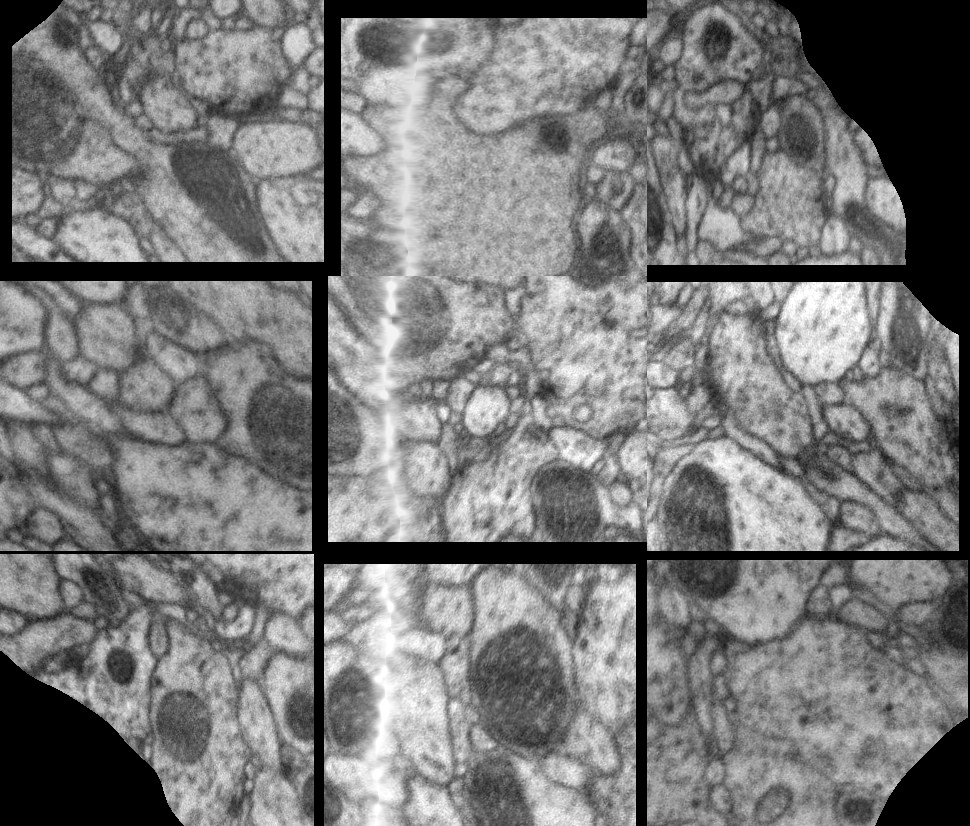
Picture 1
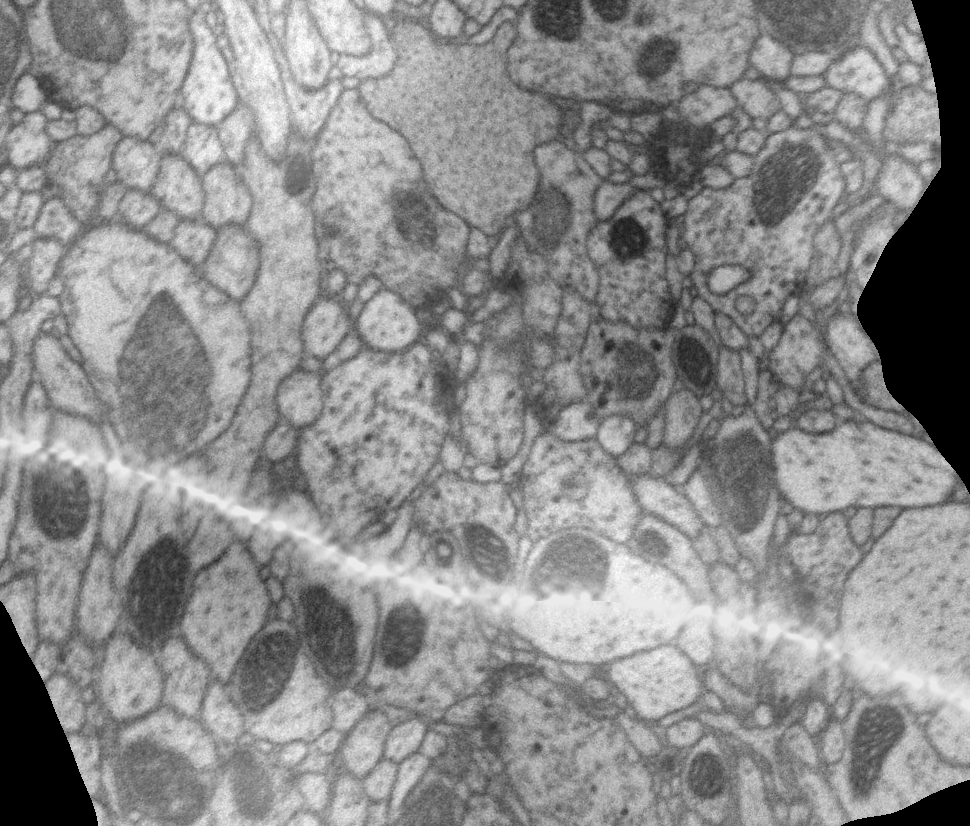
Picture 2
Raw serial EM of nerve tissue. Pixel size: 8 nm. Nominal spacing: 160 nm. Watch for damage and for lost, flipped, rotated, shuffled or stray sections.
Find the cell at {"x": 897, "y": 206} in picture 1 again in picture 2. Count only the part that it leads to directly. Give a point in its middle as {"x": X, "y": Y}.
{"x": 852, "y": 349}

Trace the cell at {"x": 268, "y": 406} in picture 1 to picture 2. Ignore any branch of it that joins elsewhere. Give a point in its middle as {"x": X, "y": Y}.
{"x": 231, "y": 264}

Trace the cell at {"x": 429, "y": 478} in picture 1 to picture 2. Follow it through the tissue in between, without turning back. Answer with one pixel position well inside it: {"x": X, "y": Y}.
{"x": 301, "y": 399}

